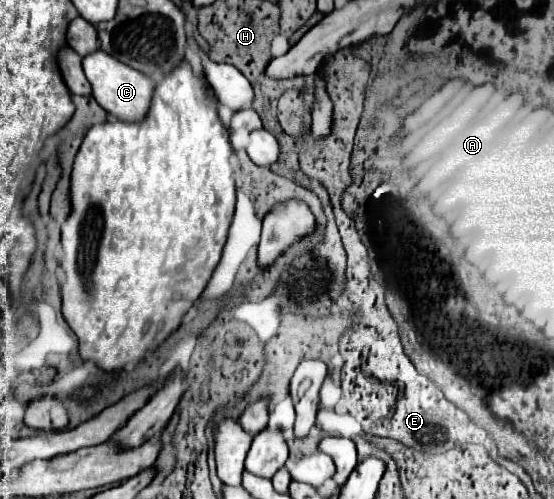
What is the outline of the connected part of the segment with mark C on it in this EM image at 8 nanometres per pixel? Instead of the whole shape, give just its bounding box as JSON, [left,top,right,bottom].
[83,48,155,122]

